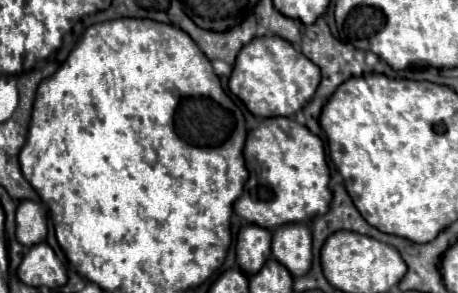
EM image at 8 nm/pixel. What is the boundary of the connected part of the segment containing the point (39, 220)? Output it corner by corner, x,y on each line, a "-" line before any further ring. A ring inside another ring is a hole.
22,200
16,210
16,238
24,246
34,246
46,240
46,212
42,204

